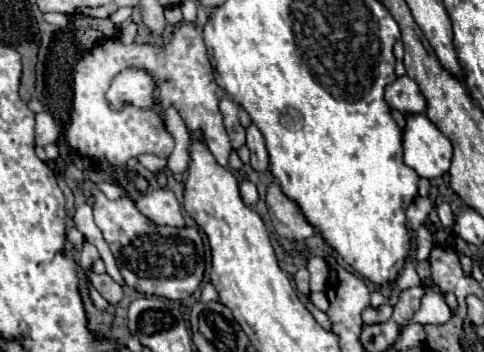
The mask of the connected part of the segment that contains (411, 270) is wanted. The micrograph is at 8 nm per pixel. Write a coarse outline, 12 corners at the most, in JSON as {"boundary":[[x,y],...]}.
{"boundary":[[407,261],[397,279],[389,303],[395,305],[399,291],[421,285],[415,265]]}

